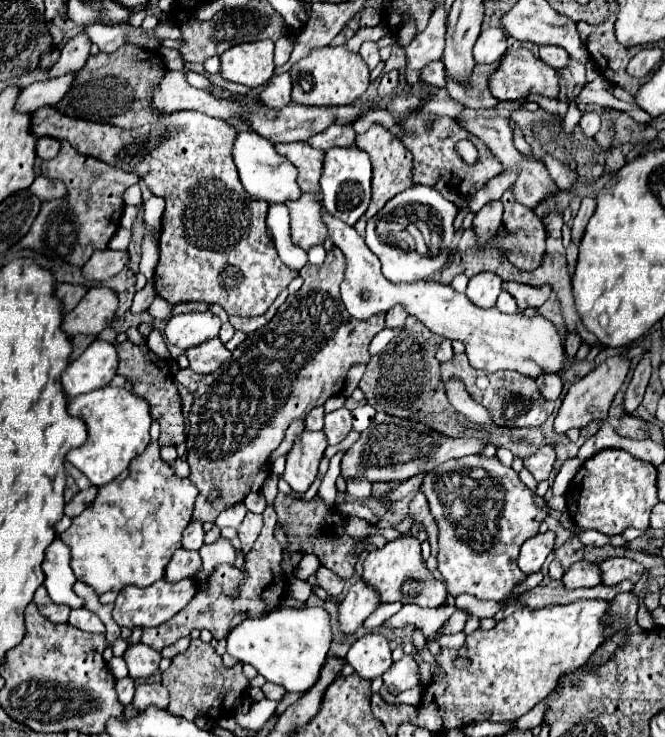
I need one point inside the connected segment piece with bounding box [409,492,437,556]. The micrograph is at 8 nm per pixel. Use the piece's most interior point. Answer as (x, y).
(418, 510)

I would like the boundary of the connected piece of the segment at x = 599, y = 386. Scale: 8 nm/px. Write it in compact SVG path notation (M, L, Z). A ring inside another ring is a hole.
M613 356L613 358L607 358L605 362L601 362L593 372L589 372L585 378L577 380L567 396L563 398L563 404L559 408L559 414L555 418L555 432L559 434L565 434L567 430L571 428L585 428L589 422L593 420L603 420L607 418L607 410L615 398L615 394L619 392L627 372L629 372L629 364L631 364L631 358L629 356Z

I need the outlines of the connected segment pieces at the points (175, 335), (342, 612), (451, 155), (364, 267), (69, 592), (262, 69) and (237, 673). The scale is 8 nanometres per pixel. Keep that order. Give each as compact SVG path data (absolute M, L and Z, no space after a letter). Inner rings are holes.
M191 312L175 316L165 326L165 338L169 344L179 346L181 350L193 348L205 340L211 340L219 334L221 320L211 312Z
M359 580L355 582L347 596L339 604L339 630L343 634L353 634L365 618L379 606L379 596Z
M413 114L405 120L401 120L401 128L409 128L413 136L401 136L401 144L405 144L405 148L409 148L409 152L413 154L413 172L411 172L411 180L417 184L425 184L425 186L437 186L437 182L443 182L445 186L449 186L451 190L455 190L457 194L469 198L471 194L475 194L477 190L481 190L485 186L485 182L497 174L501 174L505 168L501 168L501 162L489 152L489 148L480 146L480 140L475 136L463 130L455 122L455 120L437 114ZM469 139L479 150L479 162L475 166L467 166L465 162L459 162L457 154L455 154L455 142L457 140Z
M323 210L323 222L329 228L329 238L333 240L333 244L345 254L345 278L341 282L341 298L345 308L349 310L349 314L357 320L369 320L375 314L387 314L395 304L401 304L405 308L405 312L413 318L417 318L421 324L425 324L433 334L443 336L447 340L461 340L465 344L465 354L469 358L469 364L477 370L485 370L485 372L499 372L499 370L515 370L521 372L533 380L537 380L539 376L543 376L545 372L549 374L561 374L565 372L571 364L573 358L565 356L563 344L561 344L561 336L557 332L557 328L543 316L533 316L527 318L523 314L503 314L497 308L489 308L489 310L481 310L479 306L473 306L465 294L455 292L451 286L443 286L439 282L429 282L429 280L419 280L419 282L411 282L411 284L393 284L389 282L383 272L381 272L381 264L377 260L377 256L373 256L373 252L365 246L365 240L355 232L353 226L335 220L333 216L329 216Z
M55 538L45 550L43 586L47 588L47 594L55 604L69 604L71 608L83 608L83 600L73 592L73 584L77 582L77 578L69 562L71 562L69 548L59 538Z
M257 40L237 44L221 54L221 76L229 82L257 88L273 76L273 42Z
M191 640L189 648L183 654L177 654L171 666L163 672L163 686L169 690L169 714L181 716L185 720L195 720L199 712L219 720L233 712L235 700L247 688L247 678L241 672L241 662L233 668L225 668L223 660L215 654L211 644L203 640Z

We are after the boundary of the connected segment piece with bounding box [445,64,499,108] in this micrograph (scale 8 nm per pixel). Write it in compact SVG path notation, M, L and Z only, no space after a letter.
M475 64L473 76L469 76L469 84L461 84L461 82L449 80L449 76L445 76L445 82L447 82L445 88L453 100L457 100L469 108L493 108L499 104L499 100L491 96L489 88L487 88L487 80L495 68L497 68L497 64Z

